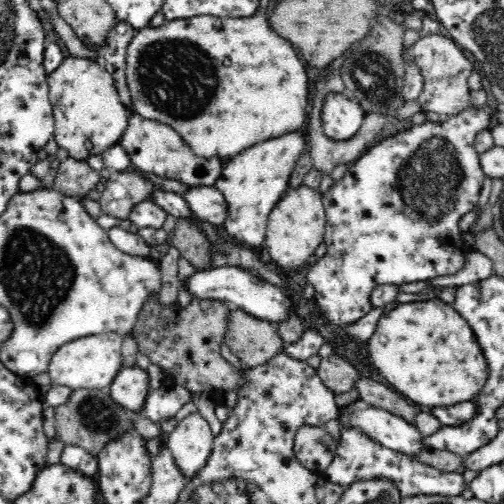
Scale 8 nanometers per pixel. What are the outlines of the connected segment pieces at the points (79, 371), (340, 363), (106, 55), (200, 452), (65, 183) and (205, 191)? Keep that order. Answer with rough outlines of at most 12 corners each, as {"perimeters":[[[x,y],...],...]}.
{"perimeters":[[[124,336],[63,344],[46,372],[53,383],[102,390],[124,366]],[[335,354],[316,371],[336,396],[355,388],[359,367]],[[117,20],[104,46],[89,49],[113,76],[118,101],[132,108],[126,52],[138,30]],[[198,412],[167,435],[190,479],[207,464],[215,436]],[[86,160],[54,162],[53,189],[82,198],[100,182]],[[192,187],[182,194],[202,221],[226,222],[224,195],[214,187]]]}

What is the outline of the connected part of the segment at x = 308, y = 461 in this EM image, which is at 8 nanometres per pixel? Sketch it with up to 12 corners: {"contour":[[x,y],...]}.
{"contour":[[304,426],[294,436],[297,461],[324,472],[337,442],[324,427]]}

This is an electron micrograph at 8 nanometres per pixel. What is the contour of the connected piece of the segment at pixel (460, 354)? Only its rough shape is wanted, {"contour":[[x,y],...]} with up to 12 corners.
{"contour":[[440,298],[400,303],[368,340],[416,406],[473,401],[476,335]]}

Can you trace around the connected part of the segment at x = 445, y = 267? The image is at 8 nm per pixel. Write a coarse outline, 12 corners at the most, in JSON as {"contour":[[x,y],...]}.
{"contour":[[494,108],[380,141],[323,194],[324,324],[466,266]]}

